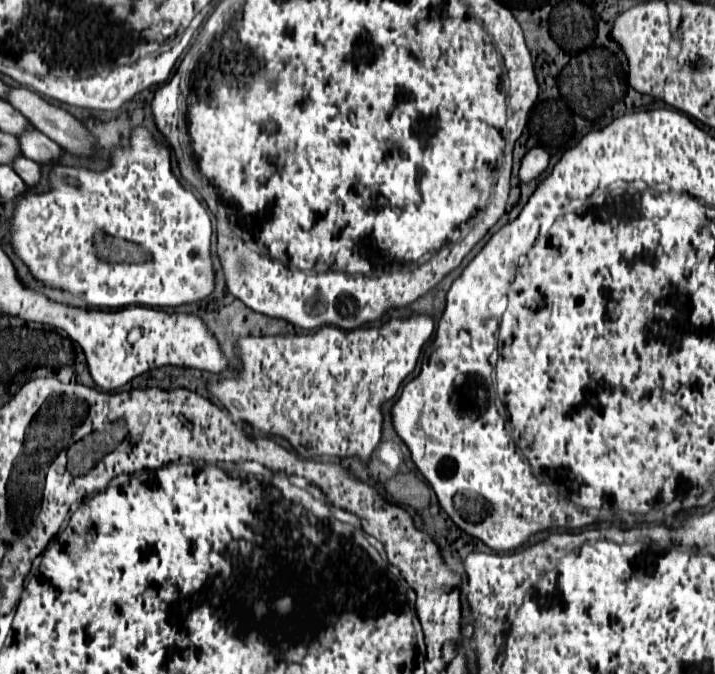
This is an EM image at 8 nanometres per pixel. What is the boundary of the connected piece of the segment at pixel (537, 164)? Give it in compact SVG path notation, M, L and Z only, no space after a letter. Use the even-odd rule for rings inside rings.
M533 148L525 154L523 162L521 162L521 170L519 170L519 178L521 184L529 184L531 180L541 178L541 174L547 170L549 164L549 154L543 148Z

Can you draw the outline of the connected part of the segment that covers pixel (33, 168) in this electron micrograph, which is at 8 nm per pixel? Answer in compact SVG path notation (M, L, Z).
M15 156L15 160L11 162L11 168L13 168L13 170L23 178L23 182L27 182L29 186L33 186L35 182L39 182L41 172L39 172L39 164L37 164L37 162L33 162L33 160L25 158L25 156Z

